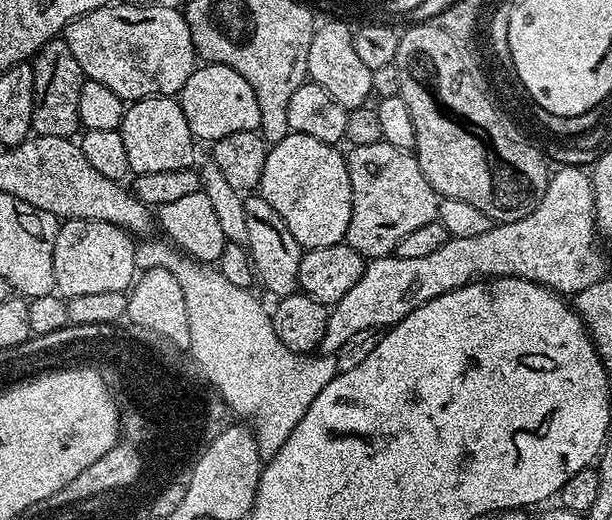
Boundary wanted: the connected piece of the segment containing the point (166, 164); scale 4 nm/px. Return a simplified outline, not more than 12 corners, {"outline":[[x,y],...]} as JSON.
{"outline":[[176,97],[126,105],[121,135],[136,174],[173,174],[195,139]]}

